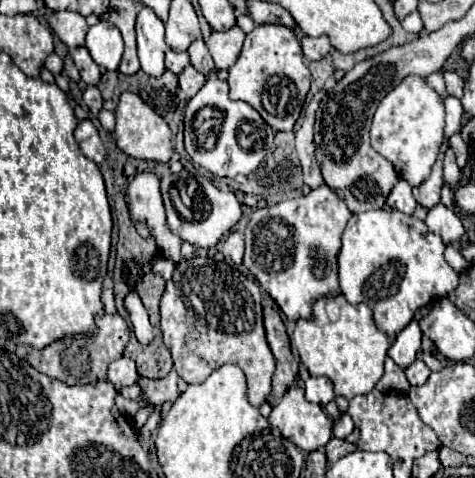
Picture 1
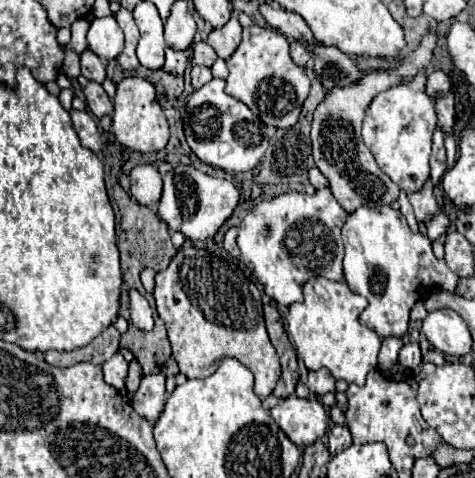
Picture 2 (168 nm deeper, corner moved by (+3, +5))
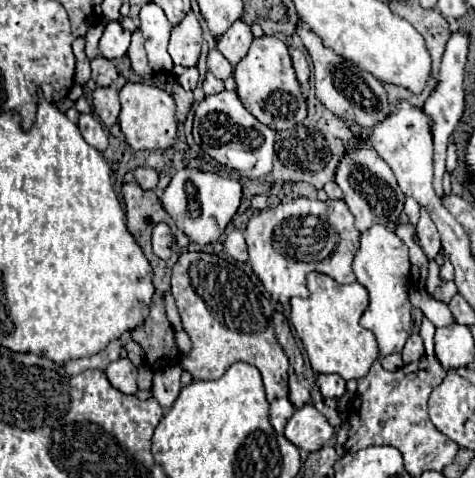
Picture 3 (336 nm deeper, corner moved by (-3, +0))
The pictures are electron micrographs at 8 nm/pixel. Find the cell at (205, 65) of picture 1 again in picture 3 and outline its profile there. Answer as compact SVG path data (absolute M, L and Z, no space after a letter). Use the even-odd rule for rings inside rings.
M211 48L211 50L209 50L207 68L209 68L209 72L213 72L219 80L227 80L227 78L233 74L231 62L229 62L217 48Z

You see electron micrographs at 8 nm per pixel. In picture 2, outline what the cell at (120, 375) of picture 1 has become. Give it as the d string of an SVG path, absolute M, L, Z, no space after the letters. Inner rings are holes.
M115 353L109 361L103 363L103 375L105 375L105 383L113 385L117 391L125 389L125 377L127 377L127 361L121 353Z

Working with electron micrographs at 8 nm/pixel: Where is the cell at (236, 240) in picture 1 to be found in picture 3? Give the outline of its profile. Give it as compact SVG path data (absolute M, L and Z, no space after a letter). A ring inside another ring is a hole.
M233 230L227 234L227 240L223 243L225 252L237 262L244 263L248 260L247 246L241 230Z

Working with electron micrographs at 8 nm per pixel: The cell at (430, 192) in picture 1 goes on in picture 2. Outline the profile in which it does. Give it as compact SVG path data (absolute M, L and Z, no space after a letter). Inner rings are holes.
M431 179L423 185L423 189L411 193L409 201L413 205L417 221L421 221L421 223L429 221L433 217L433 213L439 209L439 205L435 201L435 195L433 195L433 183L431 183Z

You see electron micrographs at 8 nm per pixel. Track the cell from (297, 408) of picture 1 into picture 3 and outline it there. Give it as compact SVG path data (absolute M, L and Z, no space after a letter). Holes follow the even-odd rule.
M313 404L297 408L293 418L285 426L285 438L305 452L321 450L331 436L333 436L331 424Z

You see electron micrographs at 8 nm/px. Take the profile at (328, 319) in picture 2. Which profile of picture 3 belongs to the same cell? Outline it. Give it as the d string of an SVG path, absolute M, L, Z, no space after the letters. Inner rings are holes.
M307 274L307 288L311 296L307 300L293 298L289 321L303 342L315 374L339 374L345 380L363 378L371 364L377 360L375 336L359 324L361 314L369 306L369 294L359 284L337 284L327 274Z

